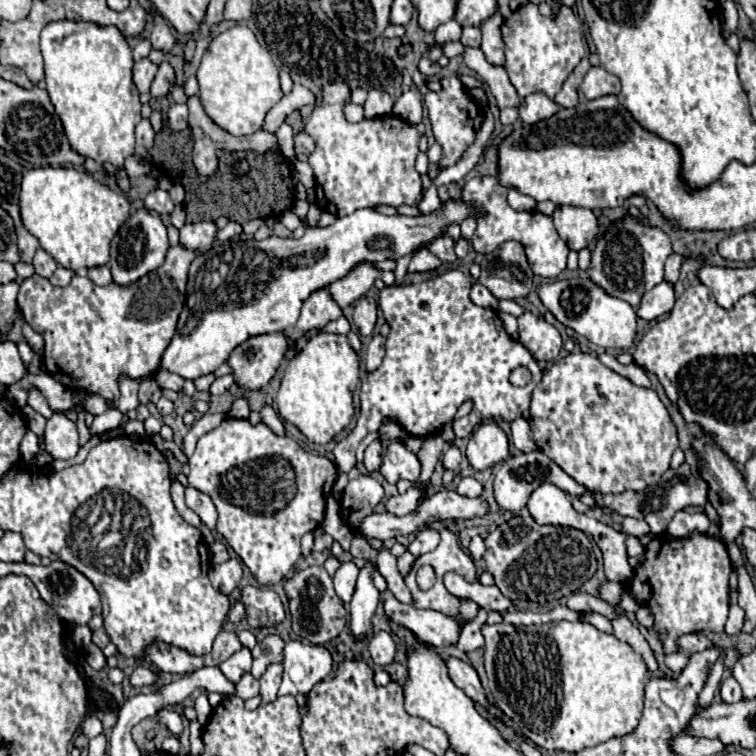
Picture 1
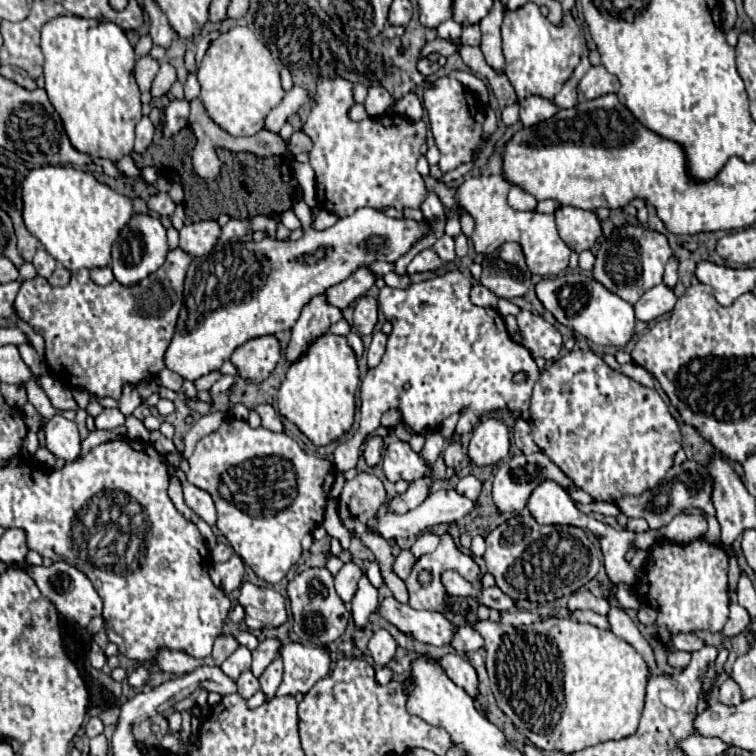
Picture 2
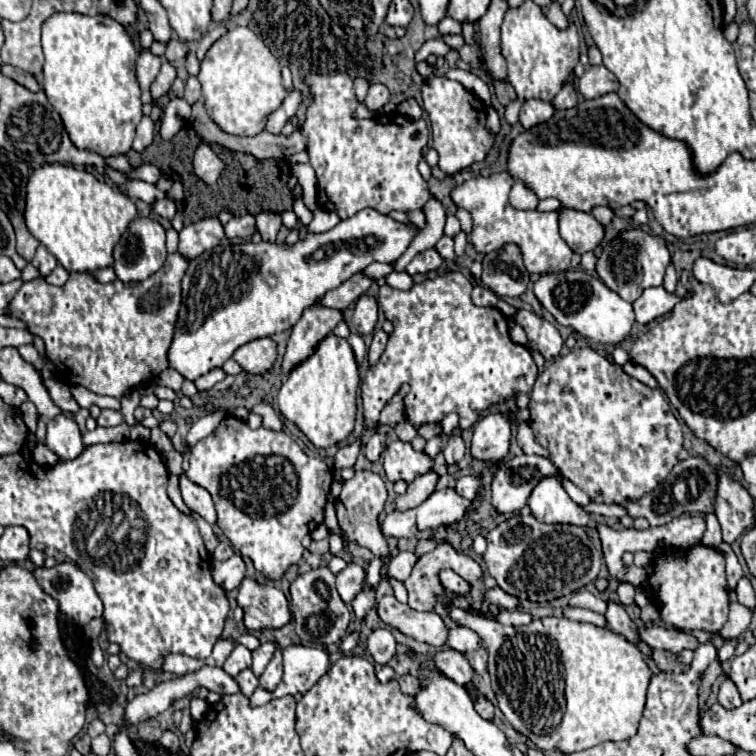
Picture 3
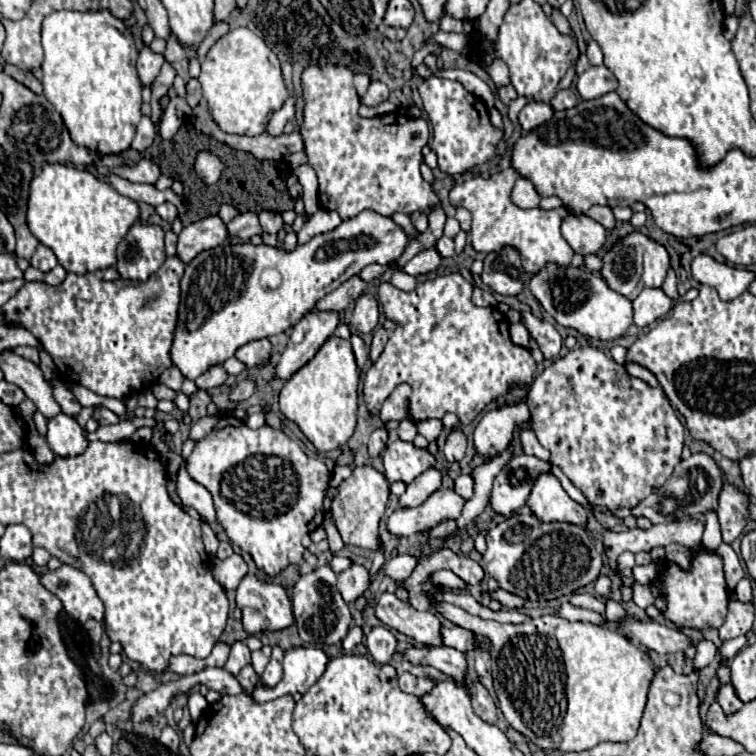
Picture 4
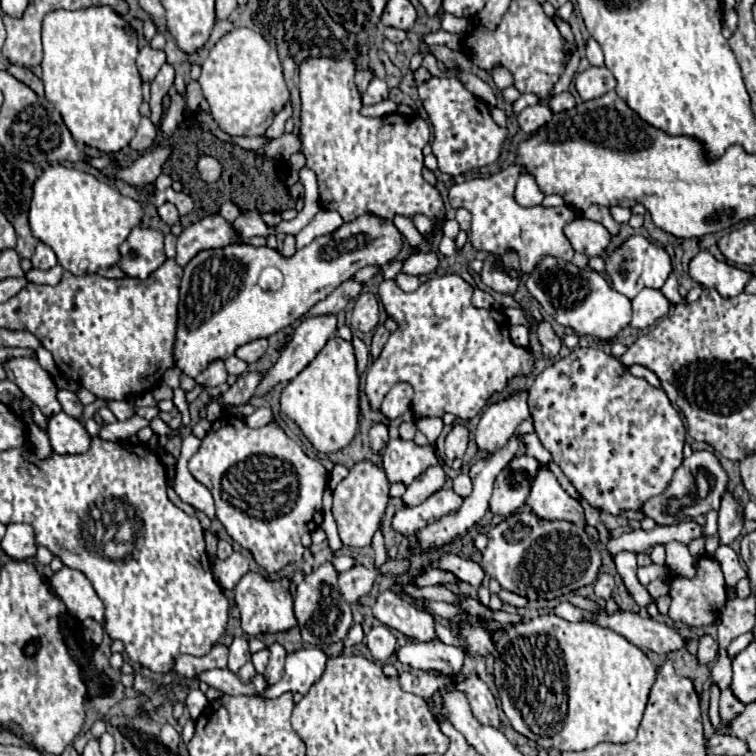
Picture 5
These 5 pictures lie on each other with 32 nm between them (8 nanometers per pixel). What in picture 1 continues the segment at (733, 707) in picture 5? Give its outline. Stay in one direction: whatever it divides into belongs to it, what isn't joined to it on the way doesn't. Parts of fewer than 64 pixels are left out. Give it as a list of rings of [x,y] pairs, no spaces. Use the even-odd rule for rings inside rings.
[[[730,676],[730,678],[726,678],[726,680],[722,682],[722,686],[720,686],[720,696],[722,696],[722,700],[728,702],[728,704],[740,702],[740,700],[742,700],[742,688],[740,688],[740,684]]]

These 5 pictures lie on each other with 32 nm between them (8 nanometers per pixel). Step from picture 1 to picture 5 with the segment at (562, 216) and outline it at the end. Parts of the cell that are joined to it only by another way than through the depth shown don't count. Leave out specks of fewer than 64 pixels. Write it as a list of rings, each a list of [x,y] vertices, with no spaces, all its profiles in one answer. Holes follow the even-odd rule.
[[[576,216],[572,222],[568,222],[564,226],[564,236],[570,240],[576,252],[586,256],[600,256],[610,242],[610,232],[602,224],[584,216]]]

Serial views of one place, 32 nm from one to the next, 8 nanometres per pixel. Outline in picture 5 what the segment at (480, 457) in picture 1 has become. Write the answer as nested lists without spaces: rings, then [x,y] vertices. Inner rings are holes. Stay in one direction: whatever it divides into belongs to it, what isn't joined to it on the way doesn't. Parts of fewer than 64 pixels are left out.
[[[526,392],[492,404],[476,426],[476,446],[488,454],[504,448],[522,420],[530,416]]]

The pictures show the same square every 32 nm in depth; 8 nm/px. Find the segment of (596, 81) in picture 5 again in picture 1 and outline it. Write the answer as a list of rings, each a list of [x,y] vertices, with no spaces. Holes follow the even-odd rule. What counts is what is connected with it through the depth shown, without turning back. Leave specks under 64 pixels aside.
[[[602,66],[590,68],[590,72],[586,74],[586,78],[582,82],[582,92],[588,100],[608,96],[608,94],[618,96],[620,94],[620,78],[606,72]]]

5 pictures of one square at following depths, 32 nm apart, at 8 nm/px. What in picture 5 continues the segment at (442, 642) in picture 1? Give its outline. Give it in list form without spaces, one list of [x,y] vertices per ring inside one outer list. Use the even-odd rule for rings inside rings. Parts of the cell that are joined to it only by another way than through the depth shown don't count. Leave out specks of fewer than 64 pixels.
[[[386,590],[378,596],[374,604],[374,616],[388,628],[402,632],[416,642],[438,640],[434,616],[426,610],[416,610],[408,600],[402,600],[394,592]]]

